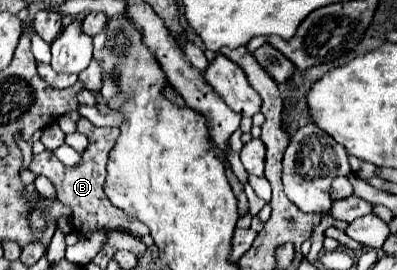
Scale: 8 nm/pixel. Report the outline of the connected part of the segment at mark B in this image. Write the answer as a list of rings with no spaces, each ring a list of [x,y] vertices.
[[[81,117],[77,121],[77,131],[81,131],[83,135],[89,137],[89,147],[83,153],[83,159],[81,159],[81,163],[77,167],[69,169],[51,151],[43,151],[43,153],[33,157],[29,169],[33,173],[37,173],[37,175],[45,175],[53,183],[53,187],[57,191],[57,199],[63,205],[71,207],[71,225],[73,225],[77,235],[84,235],[99,229],[105,229],[110,233],[117,231],[117,228],[123,228],[133,235],[139,235],[139,237],[147,235],[149,229],[141,221],[137,221],[135,217],[125,215],[121,209],[111,205],[111,201],[105,197],[105,191],[103,191],[109,151],[115,147],[115,141],[119,137],[119,129],[117,127],[95,127],[89,119]]]

